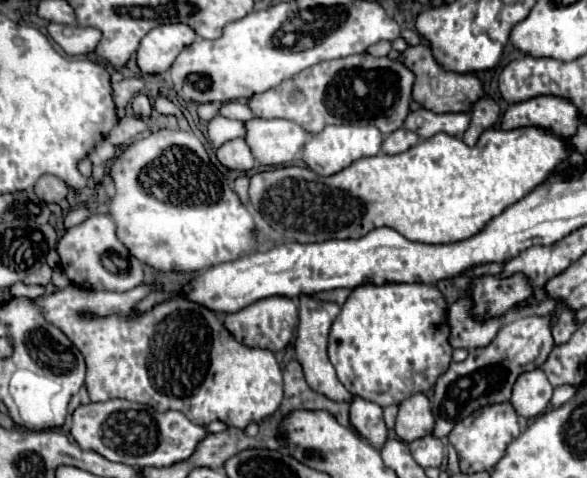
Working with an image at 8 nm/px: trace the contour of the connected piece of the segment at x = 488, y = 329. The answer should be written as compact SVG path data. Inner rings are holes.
M461 298L449 308L447 320L449 320L449 344L453 348L467 348L467 350L487 346L501 326L499 318L475 322L471 316L469 298Z

